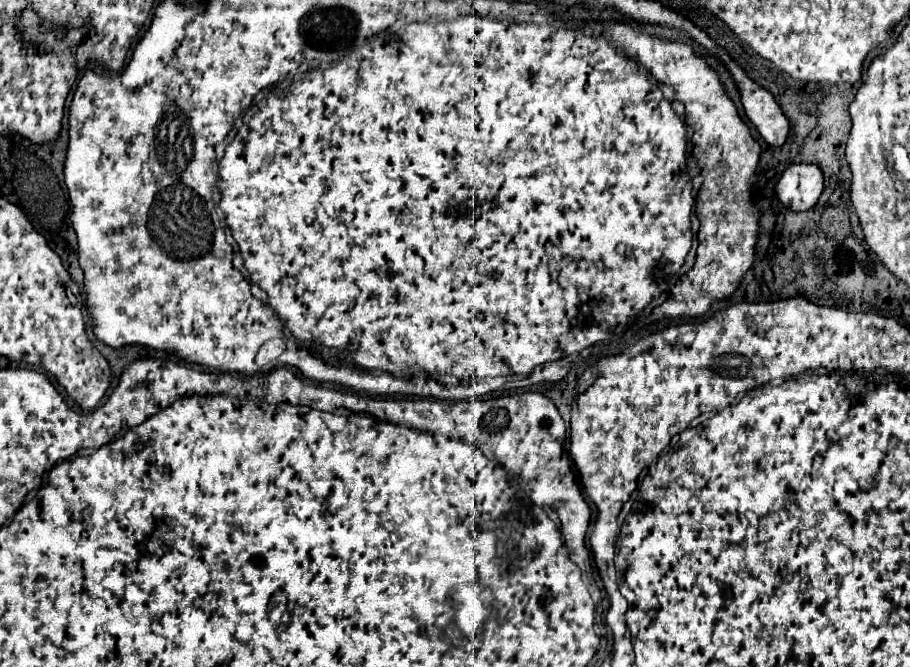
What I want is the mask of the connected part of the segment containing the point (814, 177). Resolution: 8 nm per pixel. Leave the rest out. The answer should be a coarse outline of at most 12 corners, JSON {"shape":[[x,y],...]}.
{"shape":[[790,165],[774,191],[790,211],[808,211],[822,195],[818,165]]}

